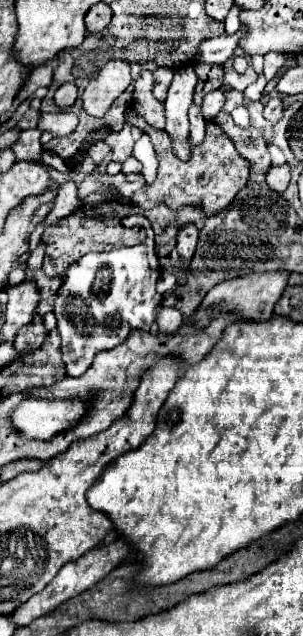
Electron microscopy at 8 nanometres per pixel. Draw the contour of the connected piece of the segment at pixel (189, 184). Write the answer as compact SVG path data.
M136 116L132 126L140 128L144 134L150 136L152 146L158 156L158 174L152 184L146 184L142 190L134 192L130 198L132 204L143 209L152 209L160 203L166 204L170 210L178 210L182 206L198 206L202 208L204 216L214 216L218 210L224 210L230 206L234 196L242 190L242 186L248 182L250 176L250 164L236 152L232 140L214 124L208 122L206 126L206 138L202 146L192 146L192 158L188 162L180 162L172 152L172 140L166 132L158 132L146 122L142 122L140 116Z

